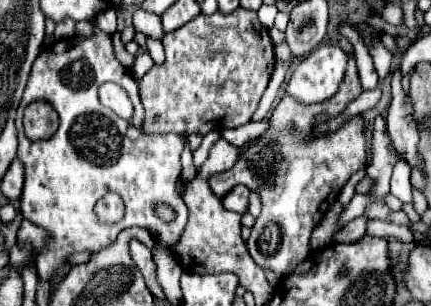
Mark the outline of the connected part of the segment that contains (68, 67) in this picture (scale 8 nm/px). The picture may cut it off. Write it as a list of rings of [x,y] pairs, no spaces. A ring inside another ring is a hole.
[[[92,19],[92,25],[94,25],[94,35],[90,35],[90,37],[78,35],[78,37],[60,39],[54,45],[50,45],[48,49],[42,51],[42,55],[36,59],[36,63],[32,67],[28,87],[24,91],[24,97],[20,101],[18,115],[16,115],[18,159],[24,163],[24,189],[22,189],[22,197],[20,197],[20,209],[22,209],[22,215],[28,221],[44,227],[50,233],[48,251],[44,251],[44,255],[40,255],[40,259],[38,259],[38,275],[49,282],[54,279],[54,273],[62,269],[66,257],[70,257],[72,253],[84,251],[84,249],[98,251],[98,249],[114,243],[116,235],[126,227],[132,227],[132,225],[144,227],[152,233],[154,239],[160,239],[162,245],[170,247],[180,237],[180,231],[184,229],[186,219],[188,219],[188,209],[184,207],[182,197],[176,195],[176,181],[180,179],[180,169],[182,169],[180,167],[180,153],[184,149],[184,137],[172,135],[172,133],[154,135],[152,145],[134,145],[134,141],[128,139],[128,135],[126,135],[128,125],[130,123],[138,125],[138,123],[142,123],[142,117],[144,117],[144,107],[142,107],[140,97],[138,97],[138,85],[136,85],[136,79],[126,71],[126,67],[116,59],[112,37],[108,33],[104,33],[94,19]],[[106,81],[124,83],[128,97],[134,99],[134,117],[132,117],[130,123],[126,119],[120,119],[114,111],[110,111],[110,119],[108,119],[106,109],[98,101],[98,85],[102,85]],[[32,101],[46,101],[54,107],[54,111],[58,111],[60,127],[50,139],[30,141],[24,135],[22,113]],[[108,191],[116,191],[124,199],[126,213],[124,213],[124,219],[120,223],[116,223],[112,227],[102,227],[94,219],[92,207]],[[158,203],[172,207],[176,211],[176,219],[170,221],[170,223],[162,221],[156,215]]]

